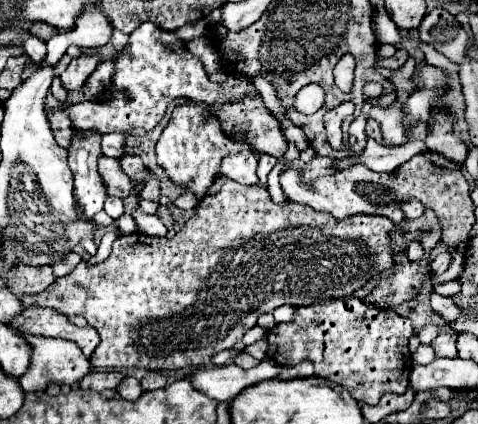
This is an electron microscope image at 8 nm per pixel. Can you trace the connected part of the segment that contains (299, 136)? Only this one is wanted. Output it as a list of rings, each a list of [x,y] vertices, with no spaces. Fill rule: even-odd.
[[[284,116],[284,118],[280,118],[278,120],[280,122],[280,126],[282,126],[282,134],[284,134],[284,138],[288,140],[288,142],[292,142],[292,144],[296,144],[296,148],[302,152],[302,150],[306,150],[308,148],[308,140],[306,140],[306,136],[304,136],[304,132],[288,118],[288,116]]]

